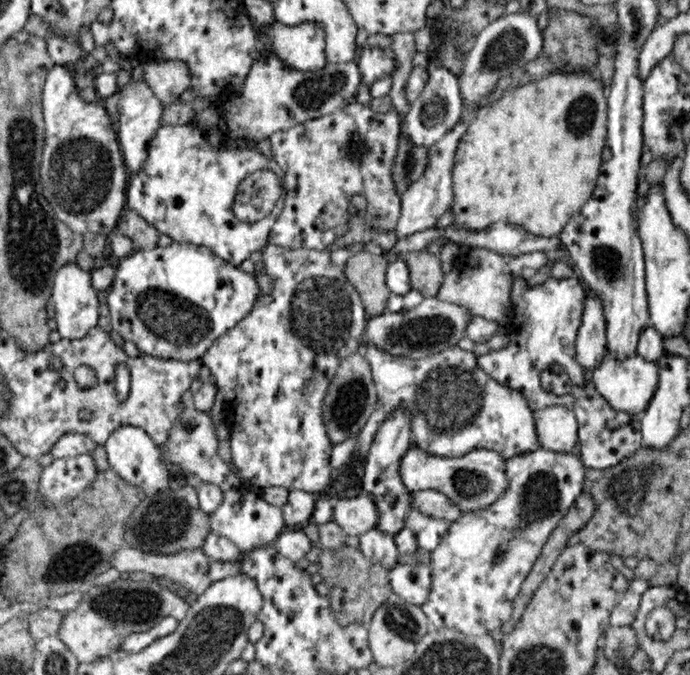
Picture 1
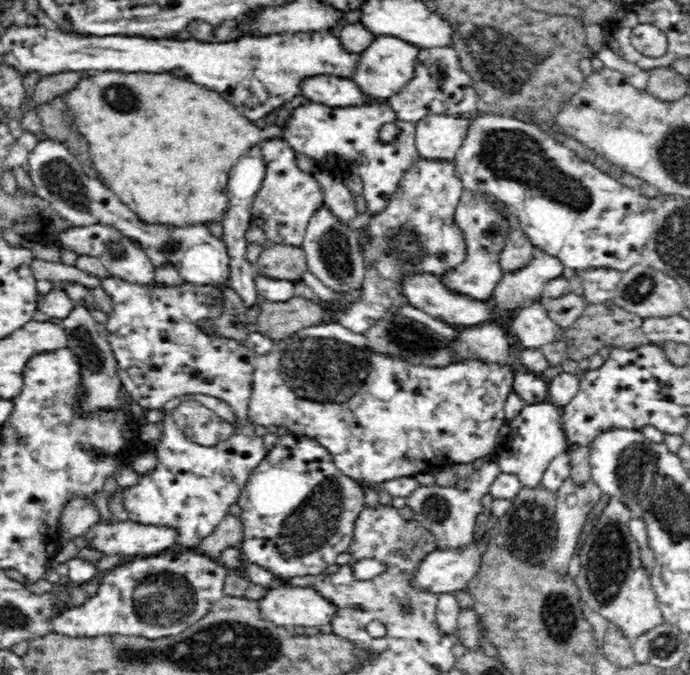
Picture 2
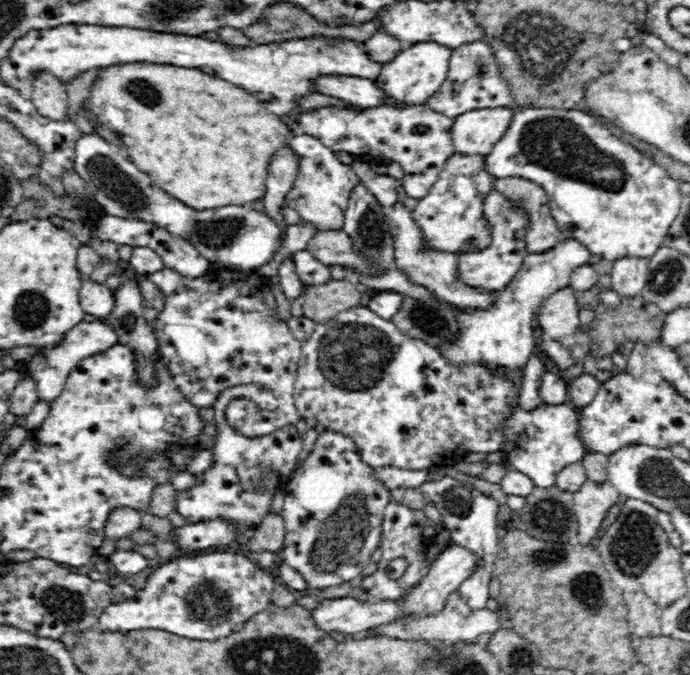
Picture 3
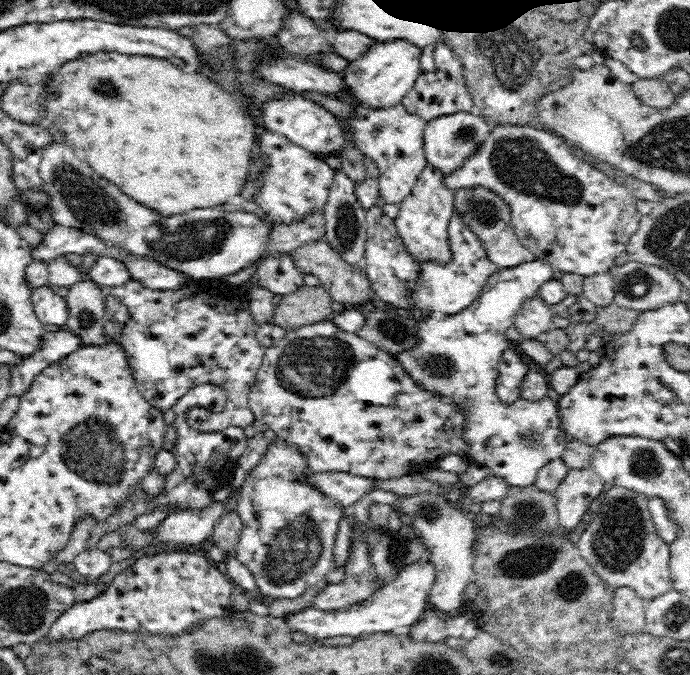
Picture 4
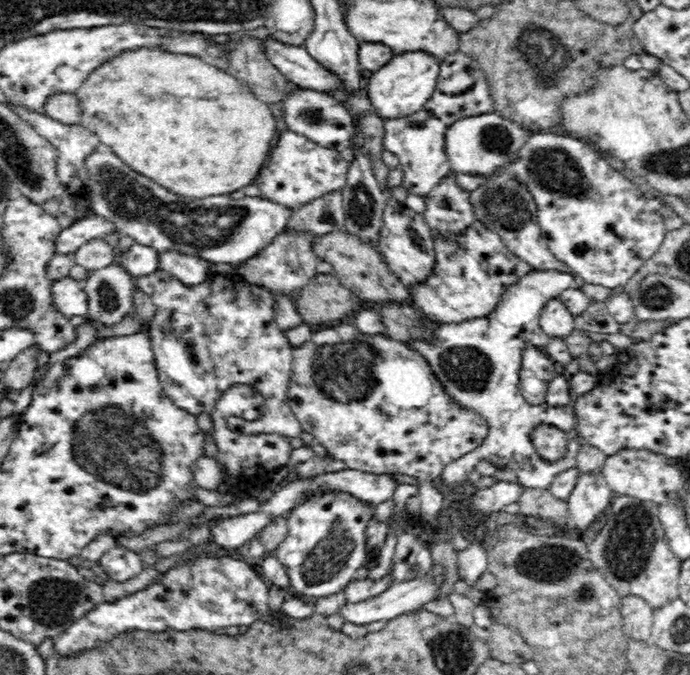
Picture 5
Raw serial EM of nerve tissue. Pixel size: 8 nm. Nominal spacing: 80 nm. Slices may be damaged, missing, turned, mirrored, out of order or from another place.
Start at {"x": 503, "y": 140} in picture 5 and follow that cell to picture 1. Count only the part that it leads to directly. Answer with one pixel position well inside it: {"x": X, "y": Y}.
{"x": 556, "y": 428}

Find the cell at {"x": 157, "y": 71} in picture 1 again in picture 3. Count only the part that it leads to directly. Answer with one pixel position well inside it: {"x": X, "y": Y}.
{"x": 124, "y": 522}

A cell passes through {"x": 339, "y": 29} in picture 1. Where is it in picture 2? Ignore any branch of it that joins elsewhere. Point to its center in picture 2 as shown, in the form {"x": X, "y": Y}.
{"x": 2, "y": 364}

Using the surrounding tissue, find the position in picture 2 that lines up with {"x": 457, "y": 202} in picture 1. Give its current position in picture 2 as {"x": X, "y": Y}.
{"x": 203, "y": 227}

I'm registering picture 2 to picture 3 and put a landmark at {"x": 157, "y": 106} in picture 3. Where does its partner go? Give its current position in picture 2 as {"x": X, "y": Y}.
{"x": 126, "y": 113}

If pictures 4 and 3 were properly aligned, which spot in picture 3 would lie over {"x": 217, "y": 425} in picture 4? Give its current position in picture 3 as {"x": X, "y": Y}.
{"x": 269, "y": 424}

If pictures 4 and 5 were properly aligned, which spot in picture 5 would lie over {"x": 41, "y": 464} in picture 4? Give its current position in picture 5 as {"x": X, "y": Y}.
{"x": 56, "y": 459}

